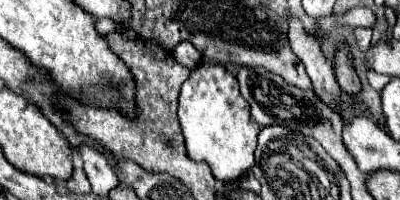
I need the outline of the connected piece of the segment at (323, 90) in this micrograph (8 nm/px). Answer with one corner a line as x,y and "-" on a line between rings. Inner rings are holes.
289,18
289,42
293,52
299,56
299,60
305,64
307,74
313,82
315,94
327,102
333,110
337,110
339,104
339,86
333,74
333,64
323,56
321,42
309,34
303,24
297,18

